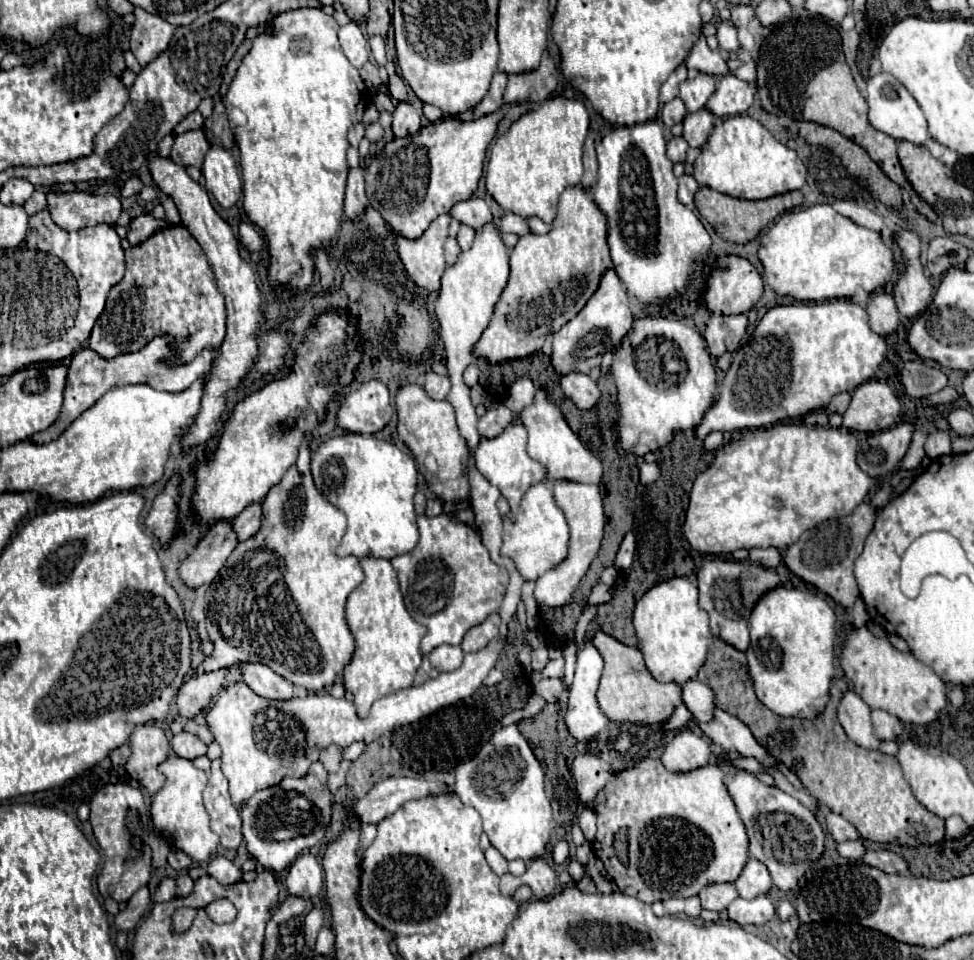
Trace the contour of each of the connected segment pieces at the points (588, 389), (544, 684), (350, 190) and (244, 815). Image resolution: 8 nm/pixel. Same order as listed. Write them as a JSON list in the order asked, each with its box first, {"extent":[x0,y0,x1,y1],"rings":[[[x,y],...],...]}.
[{"extent":[561,373,599,409],"rings":[[[569,373],[561,377],[561,389],[565,395],[579,407],[579,409],[593,409],[599,403],[599,389],[597,383],[583,373]]]},{"extent":[535,677,565,701],"rings":[[[553,677],[541,679],[541,681],[537,683],[537,687],[535,687],[535,693],[541,695],[545,701],[557,701],[563,691],[565,691],[563,681],[561,681],[561,679],[553,679]]]},{"extent":[345,167,367,219],"rings":[[[355,167],[349,171],[349,179],[347,179],[347,193],[345,193],[345,215],[351,219],[361,219],[367,201],[365,195],[365,169]]]},{"extent":[241,761,331,871],"rings":[[[315,761],[309,771],[303,777],[285,777],[281,783],[257,791],[243,807],[241,807],[241,819],[243,819],[243,839],[247,845],[247,851],[269,871],[283,871],[287,869],[295,857],[303,851],[313,847],[323,835],[325,827],[331,821],[331,795],[327,789],[327,771],[319,761]]]}]

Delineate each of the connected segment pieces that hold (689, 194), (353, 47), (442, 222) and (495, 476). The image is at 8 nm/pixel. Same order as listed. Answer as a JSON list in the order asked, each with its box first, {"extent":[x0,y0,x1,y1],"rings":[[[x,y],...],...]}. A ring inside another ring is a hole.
[{"extent":[677,175,697,207],"rings":[[[683,175],[679,179],[679,193],[677,193],[679,201],[683,205],[687,205],[687,207],[693,207],[693,195],[695,195],[695,191],[697,191],[697,187],[693,185],[693,179],[689,175]]]},{"extent":[339,23,369,69],"rings":[[[347,23],[347,25],[343,25],[339,29],[339,43],[341,43],[341,49],[347,55],[347,59],[357,69],[361,69],[369,61],[367,39],[365,39],[363,31],[355,23]]]},{"extent":[397,217,451,291],"rings":[[[437,217],[423,237],[409,241],[397,237],[397,253],[405,265],[409,277],[427,291],[439,289],[439,277],[447,267],[443,257],[443,241],[447,239],[447,227],[451,217]]]},{"extent":[475,423,547,515],"rings":[[[509,423],[501,435],[497,435],[493,439],[481,439],[481,443],[475,451],[475,465],[477,465],[479,473],[485,479],[489,479],[489,483],[495,485],[501,491],[501,495],[509,501],[513,515],[517,515],[519,503],[521,503],[523,495],[527,493],[527,489],[533,483],[547,479],[547,469],[539,461],[535,461],[527,455],[527,429],[521,423]]]}]

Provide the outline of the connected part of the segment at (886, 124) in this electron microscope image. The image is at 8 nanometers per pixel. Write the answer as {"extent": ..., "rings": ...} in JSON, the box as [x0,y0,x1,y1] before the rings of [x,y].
{"extent":[867,73,929,145],"rings":[[[877,73],[871,79],[867,79],[867,105],[869,105],[869,123],[877,131],[881,131],[893,139],[911,141],[917,145],[923,145],[929,139],[927,121],[925,121],[925,115],[923,115],[919,103],[891,73]]]}

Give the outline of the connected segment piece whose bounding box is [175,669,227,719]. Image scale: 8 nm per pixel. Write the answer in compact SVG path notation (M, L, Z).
M219 669L215 673L205 673L199 675L195 679L187 679L179 693L177 693L177 707L179 707L179 715L183 719L191 719L195 717L201 709L205 709L211 701L211 697L221 689L223 681L225 681L227 669Z

